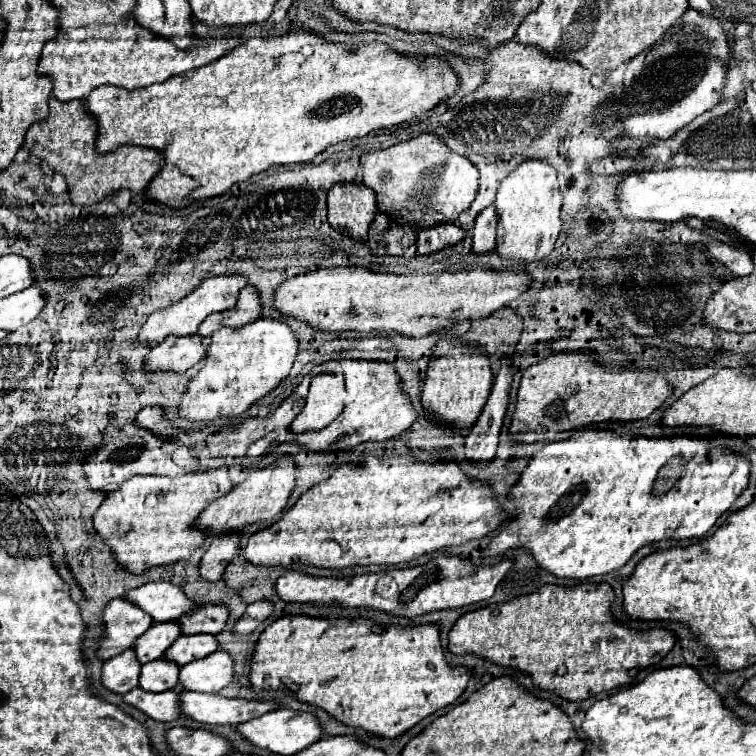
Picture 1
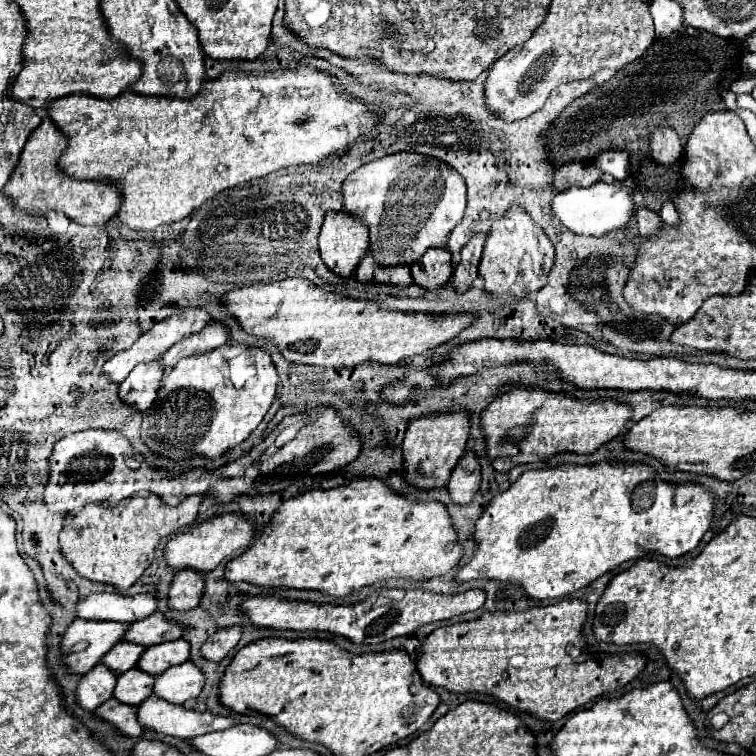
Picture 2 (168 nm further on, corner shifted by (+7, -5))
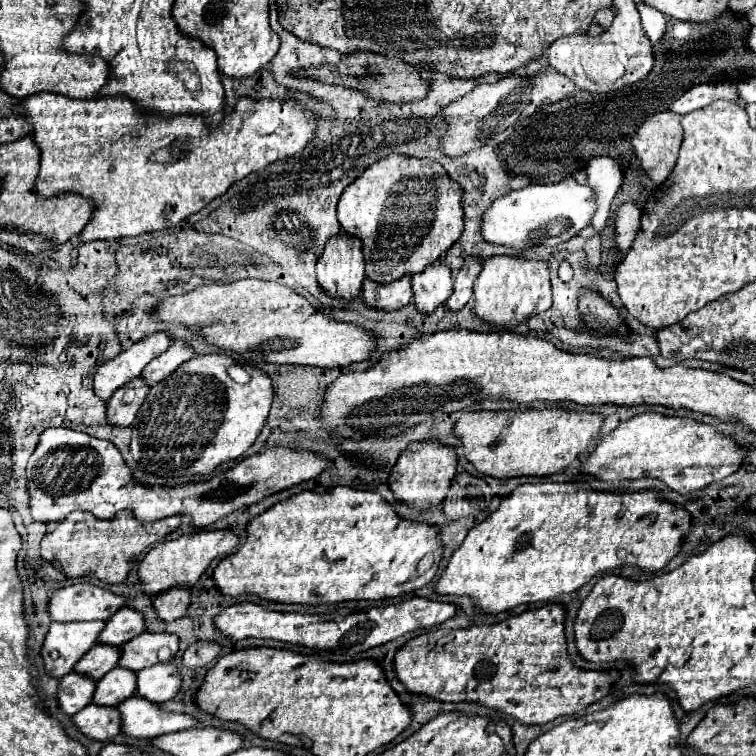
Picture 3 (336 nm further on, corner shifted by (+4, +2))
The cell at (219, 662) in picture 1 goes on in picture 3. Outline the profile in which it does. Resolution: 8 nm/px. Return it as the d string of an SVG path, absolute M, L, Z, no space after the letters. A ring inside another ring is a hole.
M160 663L138 673L138 695L154 703L174 699L182 689L182 673L174 663Z

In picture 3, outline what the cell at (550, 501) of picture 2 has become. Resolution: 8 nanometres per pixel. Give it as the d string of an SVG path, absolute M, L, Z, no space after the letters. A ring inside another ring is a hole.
M536 481L536 483L522 483L518 485L510 495L506 495L500 503L500 507L490 513L488 519L484 519L482 523L478 523L464 539L464 543L460 545L460 549L452 555L452 559L448 561L448 567L444 569L444 573L440 575L438 583L436 583L436 593L442 593L442 595L470 595L474 597L476 601L476 607L480 607L484 613L500 613L500 611L508 611L516 605L522 605L522 603L538 603L538 601L548 601L552 597L558 597L562 593L572 593L576 591L578 587L582 587L584 583L588 583L592 577L596 575L606 575L606 573L612 573L614 569L618 567L626 567L626 565L632 565L632 567L640 567L640 569L648 569L648 571L654 571L654 569L662 569L664 565L668 565L676 555L678 551L682 549L682 543L686 539L686 535L690 533L692 529L692 517L688 511L684 511L684 507L672 503L672 501L666 501L660 497L660 493L656 489L644 489L644 491L622 491L622 493L616 493L616 491L594 491L590 487L586 487L588 483L586 481L566 481L566 483L554 483L554 481Z

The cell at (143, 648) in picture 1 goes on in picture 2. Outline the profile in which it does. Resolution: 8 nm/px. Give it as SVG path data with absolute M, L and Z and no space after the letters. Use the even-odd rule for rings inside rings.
M121 642L117 644L117 648L113 648L113 652L109 652L109 656L105 656L105 660L101 660L101 664L105 664L115 676L119 676L137 664L137 658L143 654L143 650L145 648L139 644Z

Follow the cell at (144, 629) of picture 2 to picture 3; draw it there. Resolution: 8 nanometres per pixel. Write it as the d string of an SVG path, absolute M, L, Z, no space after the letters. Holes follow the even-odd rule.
M132 607L120 609L120 613L114 613L108 619L108 625L104 627L104 633L100 633L100 643L106 645L124 645L132 637L140 635L146 631L146 621L144 613L136 611Z

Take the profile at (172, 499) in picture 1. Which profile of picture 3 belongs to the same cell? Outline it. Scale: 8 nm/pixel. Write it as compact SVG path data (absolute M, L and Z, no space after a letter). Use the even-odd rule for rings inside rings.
M76 509L42 539L40 555L52 563L56 561L60 569L66 573L66 577L84 578L86 575L92 579L100 579L104 583L124 583L134 559L142 555L144 549L152 547L154 543L160 543L168 533L180 527L180 523L182 515L142 523L130 509L120 511L112 519L98 519L88 511Z

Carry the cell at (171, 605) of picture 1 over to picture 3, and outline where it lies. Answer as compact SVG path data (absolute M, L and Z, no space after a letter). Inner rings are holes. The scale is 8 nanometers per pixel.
M78 583L58 589L50 599L52 621L106 621L118 609L128 605L128 597L90 583Z

